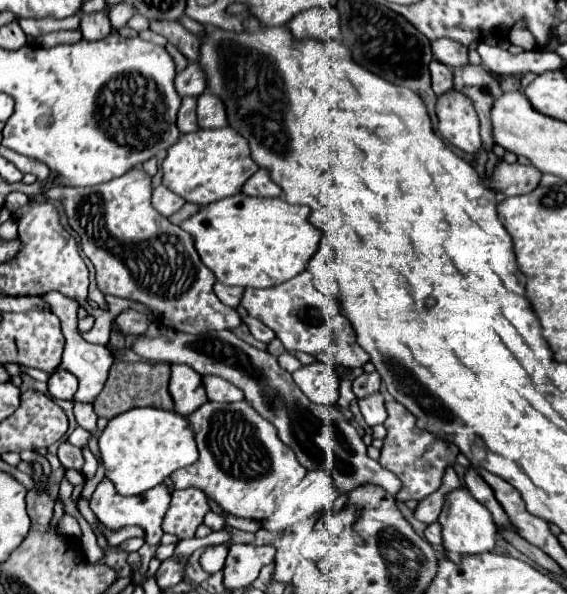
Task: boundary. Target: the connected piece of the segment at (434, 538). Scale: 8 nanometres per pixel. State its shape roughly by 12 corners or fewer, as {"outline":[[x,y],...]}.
{"outline":[[439,523],[427,525],[423,531],[427,543],[441,545]]}

